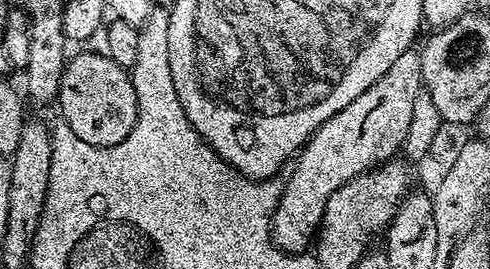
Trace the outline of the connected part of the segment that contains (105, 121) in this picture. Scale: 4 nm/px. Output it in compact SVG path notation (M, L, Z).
M104 52L77 53L74 57L72 54L66 60L65 70L59 83L57 105L59 110L61 109L60 120L64 125L71 127L71 131L75 131L75 135L79 135L79 139L83 139L83 143L91 143L99 149L123 143L123 139L127 139L131 135L131 127L135 127L137 118L137 96L130 70L115 63Z

